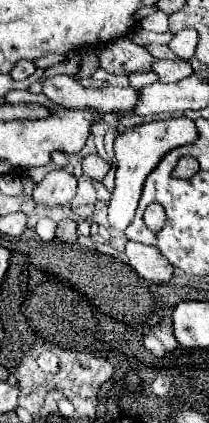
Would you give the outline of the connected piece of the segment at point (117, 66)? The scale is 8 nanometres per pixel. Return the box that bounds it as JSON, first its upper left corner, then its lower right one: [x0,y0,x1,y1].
[97,37,153,75]

